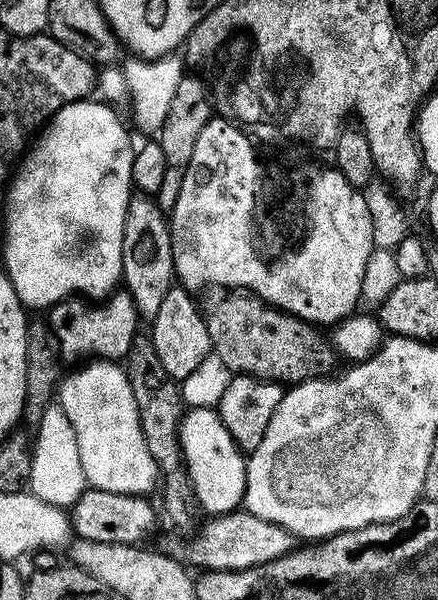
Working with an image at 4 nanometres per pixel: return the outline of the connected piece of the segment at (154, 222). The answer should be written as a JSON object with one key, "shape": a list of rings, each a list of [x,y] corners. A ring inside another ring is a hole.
{"shape":[[[137,194],[128,200],[122,229],[122,283],[134,301],[141,320],[150,321],[158,317],[158,308],[176,282],[169,218],[160,210],[155,198]]]}

